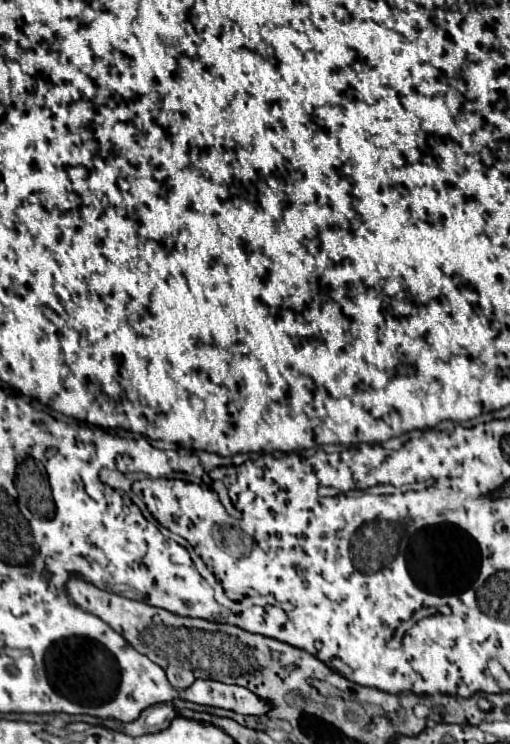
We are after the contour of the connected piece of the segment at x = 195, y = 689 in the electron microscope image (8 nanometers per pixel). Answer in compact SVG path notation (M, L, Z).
M197 679L192 686L182 690L180 694L182 694L180 698L199 705L228 708L240 714L262 716L266 714L266 710L270 710L270 702L258 698L254 692L242 686L228 685L210 679Z

